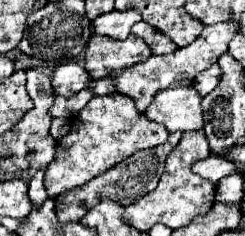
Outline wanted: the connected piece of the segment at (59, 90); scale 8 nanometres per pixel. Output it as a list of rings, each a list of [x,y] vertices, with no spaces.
[[[64,63],[54,69],[52,83],[54,97],[72,97],[90,83],[90,75],[86,75],[86,69],[78,63]]]

